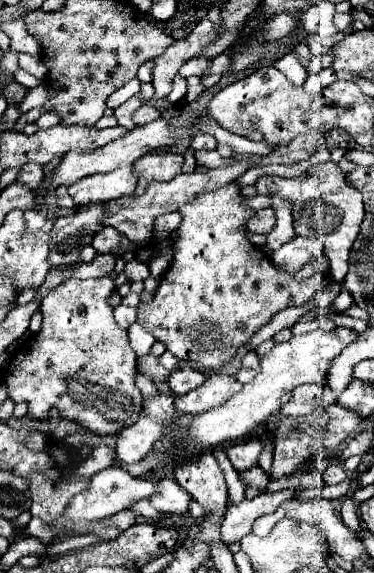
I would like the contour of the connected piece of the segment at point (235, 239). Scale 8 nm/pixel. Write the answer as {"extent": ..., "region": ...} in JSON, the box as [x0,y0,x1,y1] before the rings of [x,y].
{"extent":[137,183,317,369],"region":[[[227,183],[219,189],[197,195],[193,201],[177,209],[183,221],[173,233],[173,263],[163,275],[153,301],[145,303],[137,311],[143,329],[157,341],[165,343],[175,357],[193,359],[207,369],[227,364],[239,347],[245,345],[251,335],[267,325],[279,311],[293,305],[305,305],[313,291],[317,291],[317,279],[309,277],[305,281],[297,281],[291,273],[273,267],[267,257],[261,259],[263,251],[259,251],[259,247],[251,247],[243,229],[245,219],[253,211],[245,209],[241,203],[245,203],[245,199],[239,193],[239,185]]]}

